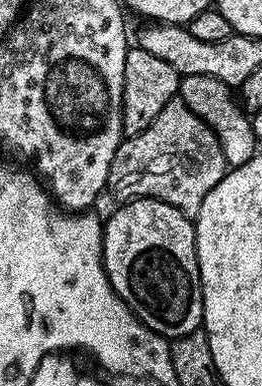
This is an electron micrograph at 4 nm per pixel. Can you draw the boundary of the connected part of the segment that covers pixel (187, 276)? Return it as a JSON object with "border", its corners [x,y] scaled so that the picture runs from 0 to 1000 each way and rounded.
{"border":[[[492,518],[458,526],[450,536],[454,541],[424,562],[405,562],[393,583],[393,687],[401,689],[401,710],[431,741],[431,751],[500,795],[508,813],[542,839],[569,845],[569,855],[584,855],[603,870],[626,873],[641,883],[664,886],[706,865],[763,858],[775,837],[779,772],[767,720],[760,718],[752,637],[744,635],[744,585],[733,562],[710,560],[702,549],[676,544],[660,534],[645,534],[645,523],[615,523],[611,518]]]}

